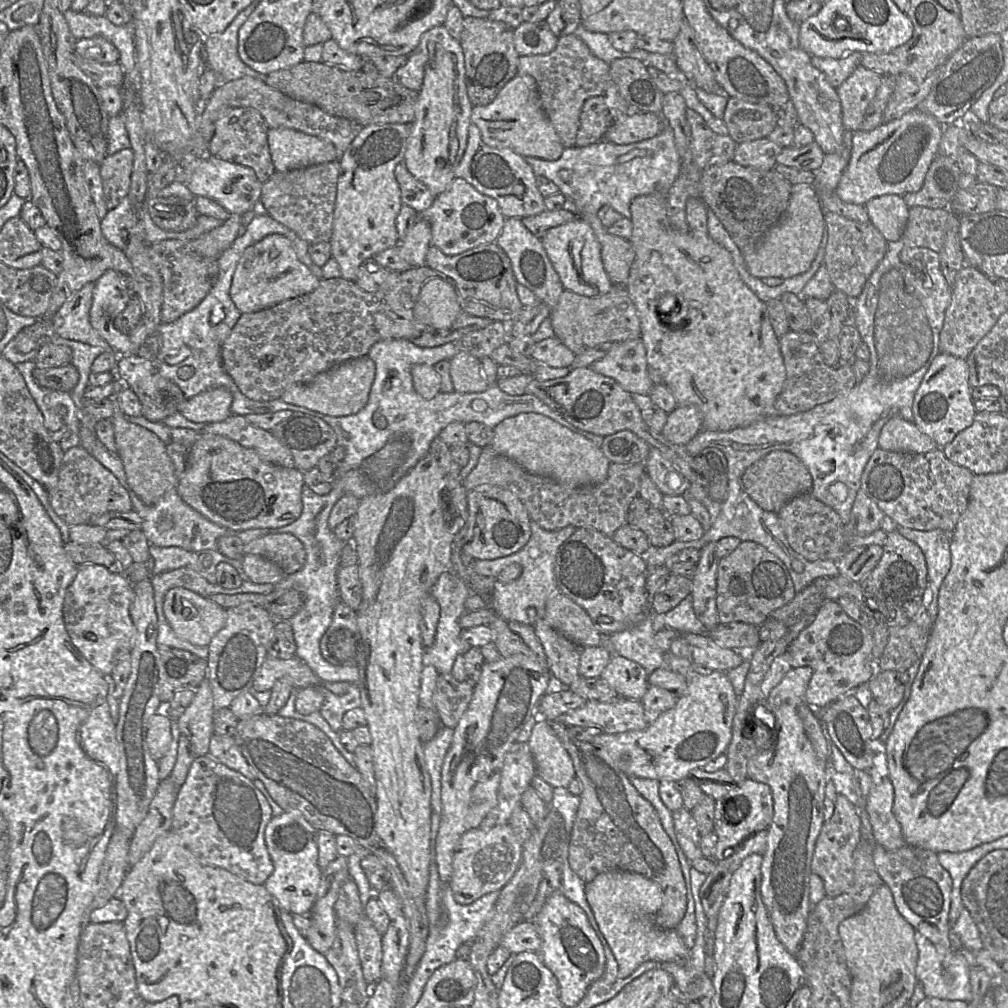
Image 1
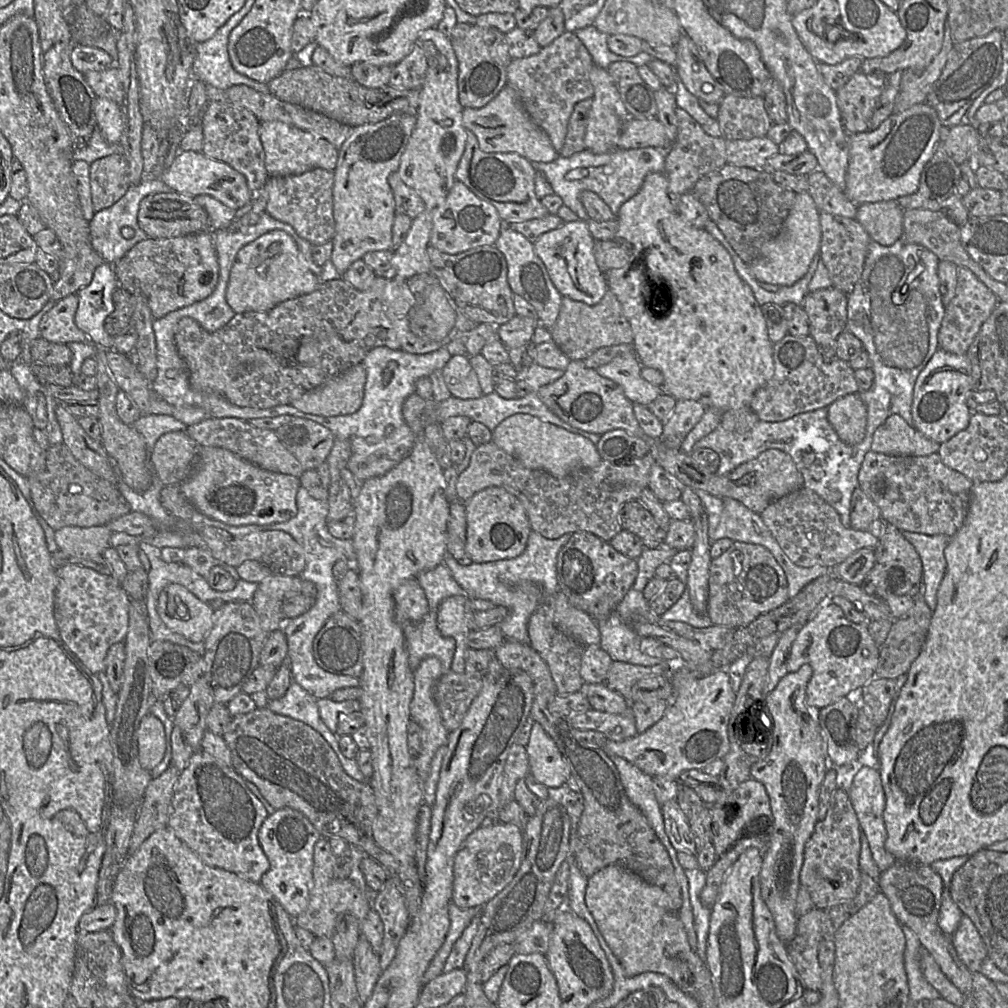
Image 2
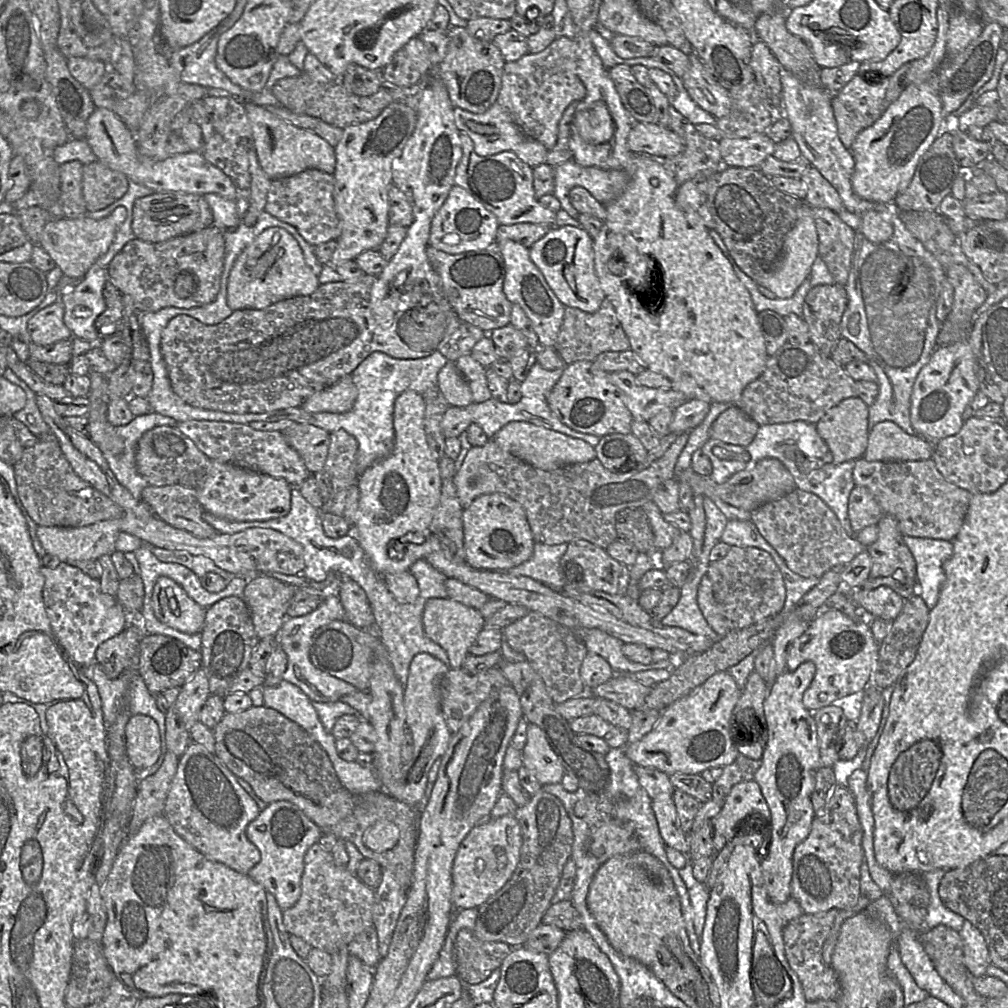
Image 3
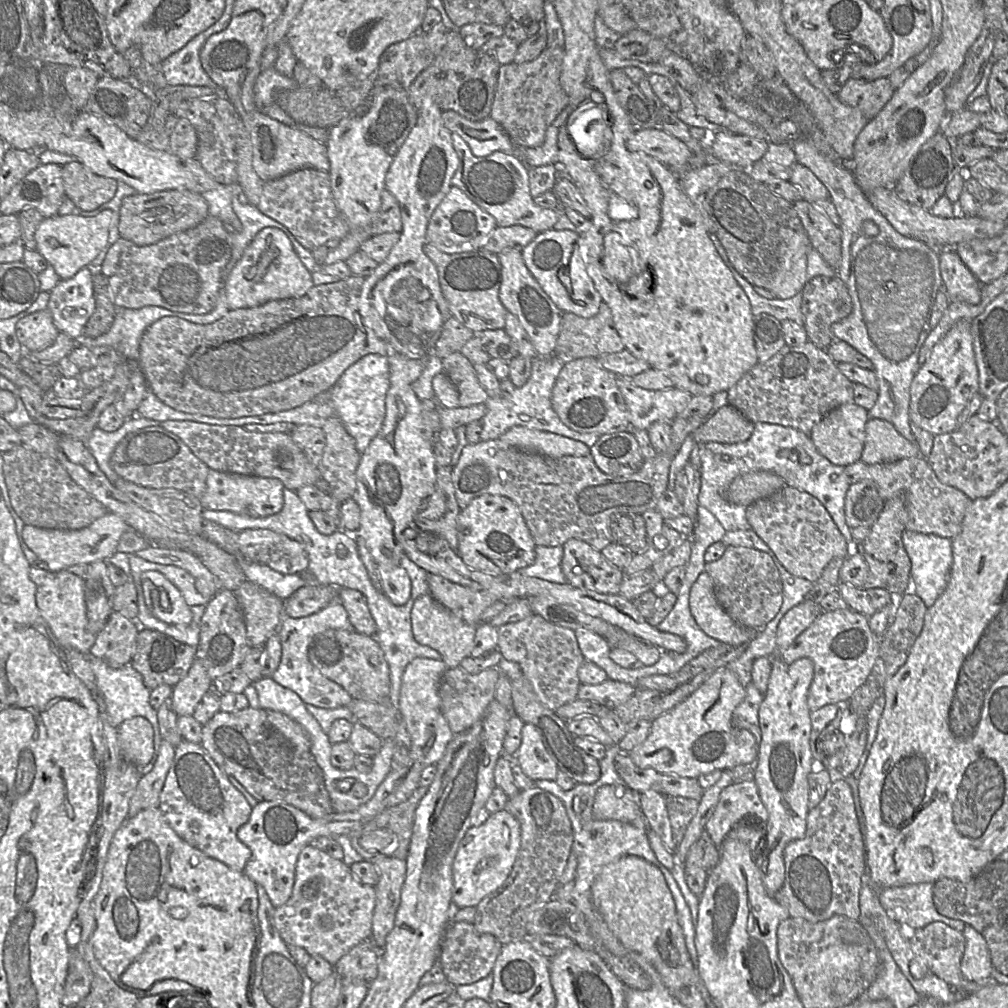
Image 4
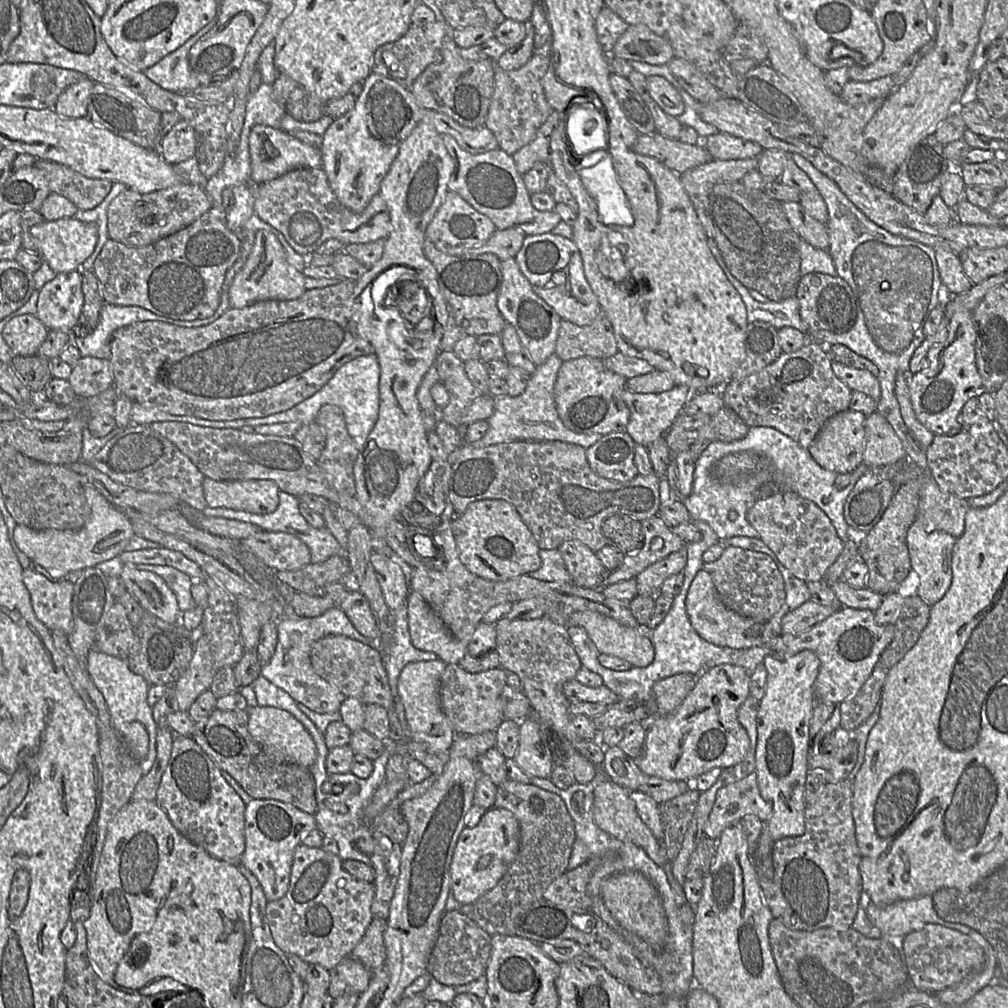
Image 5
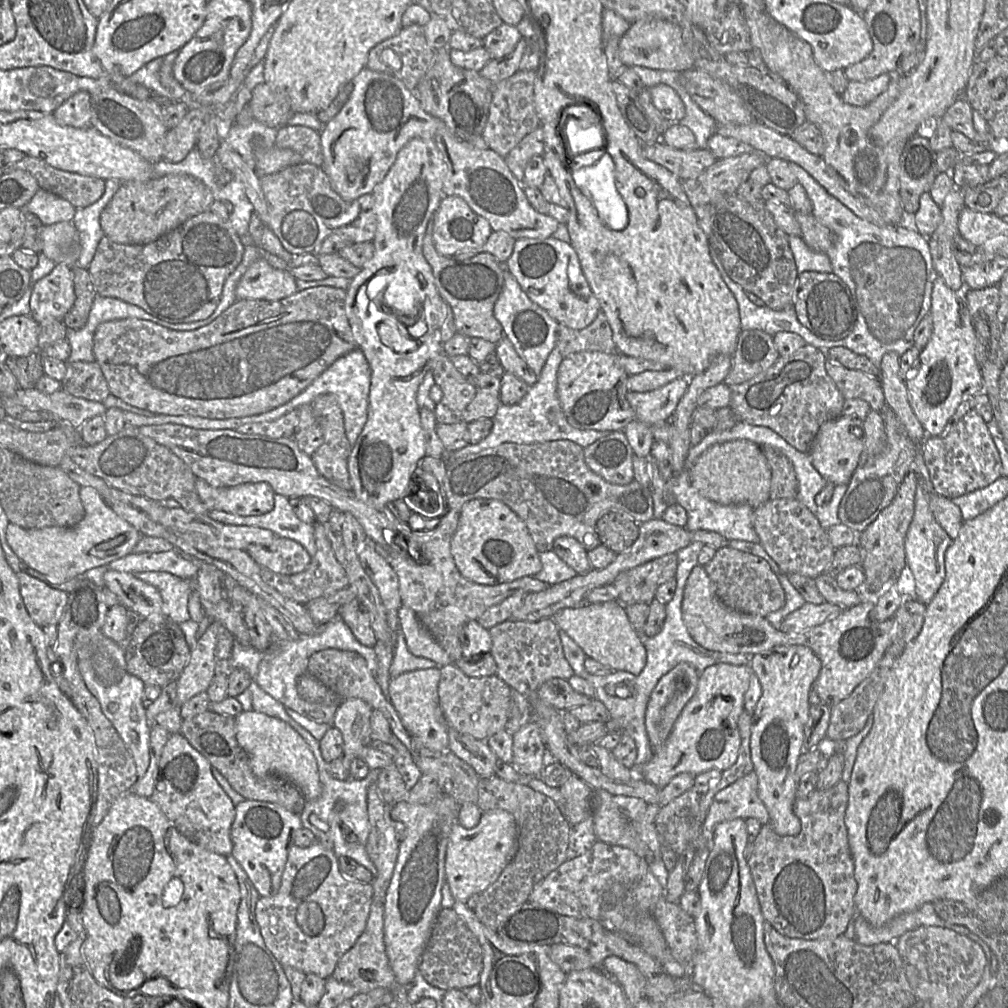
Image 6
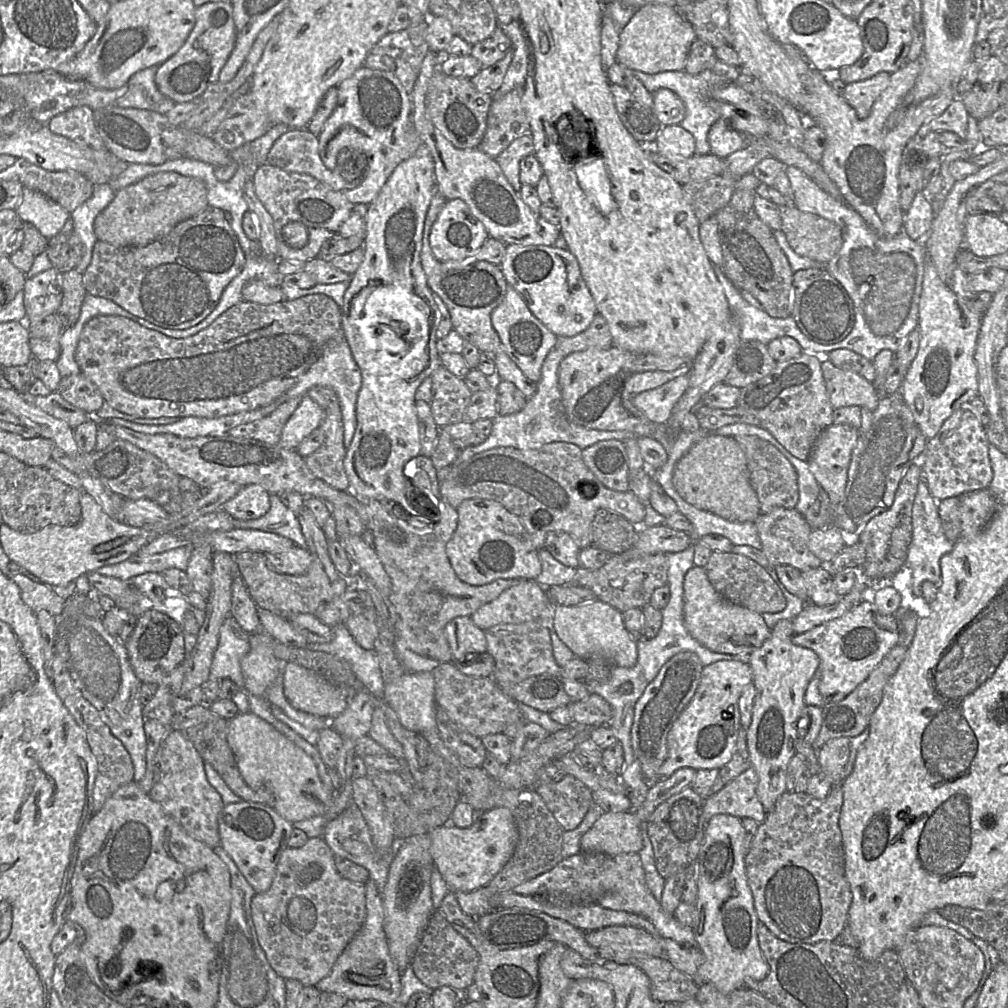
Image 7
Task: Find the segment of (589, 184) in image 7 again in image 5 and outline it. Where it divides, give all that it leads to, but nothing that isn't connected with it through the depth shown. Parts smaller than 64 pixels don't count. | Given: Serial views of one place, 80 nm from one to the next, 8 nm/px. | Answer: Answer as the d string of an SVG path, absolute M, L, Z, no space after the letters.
M594 151L579 158L575 165L584 187L597 203L600 221L607 226L632 225L633 214L609 152Z

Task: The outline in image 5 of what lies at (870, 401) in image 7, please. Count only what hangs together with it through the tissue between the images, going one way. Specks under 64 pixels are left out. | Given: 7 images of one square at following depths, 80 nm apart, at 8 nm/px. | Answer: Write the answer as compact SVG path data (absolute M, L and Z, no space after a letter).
M832 362L834 374L852 391L860 391L875 401L881 397L881 388L878 378L871 372L863 369L848 367L839 362Z

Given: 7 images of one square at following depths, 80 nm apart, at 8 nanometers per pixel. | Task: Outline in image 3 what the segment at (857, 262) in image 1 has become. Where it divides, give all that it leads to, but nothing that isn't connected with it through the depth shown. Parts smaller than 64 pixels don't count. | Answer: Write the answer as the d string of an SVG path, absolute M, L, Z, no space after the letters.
M813 208L813 217L819 240L819 256L835 282L845 286L851 268L856 231L829 209Z

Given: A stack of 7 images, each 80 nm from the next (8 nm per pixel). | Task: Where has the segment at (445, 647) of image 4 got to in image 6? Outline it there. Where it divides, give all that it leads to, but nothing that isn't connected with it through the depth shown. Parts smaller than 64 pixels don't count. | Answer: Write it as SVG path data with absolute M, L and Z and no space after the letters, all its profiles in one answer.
M402 606L398 611L398 619L399 630L403 633L407 647L413 655L430 659L437 667L455 664L456 661L422 625L412 609Z

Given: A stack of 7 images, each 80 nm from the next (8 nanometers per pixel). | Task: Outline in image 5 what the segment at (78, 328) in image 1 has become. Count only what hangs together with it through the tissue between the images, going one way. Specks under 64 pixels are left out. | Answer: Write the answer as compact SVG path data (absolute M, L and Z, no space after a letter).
M24 314L11 318L2 330L2 337L14 356L32 356L45 341L49 329L36 314Z

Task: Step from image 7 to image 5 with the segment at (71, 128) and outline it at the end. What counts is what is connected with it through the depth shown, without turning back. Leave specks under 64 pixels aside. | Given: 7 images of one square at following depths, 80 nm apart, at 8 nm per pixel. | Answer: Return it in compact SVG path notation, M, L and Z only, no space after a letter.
M85 78L68 86L59 96L54 111L61 117L88 117L89 98L95 82Z

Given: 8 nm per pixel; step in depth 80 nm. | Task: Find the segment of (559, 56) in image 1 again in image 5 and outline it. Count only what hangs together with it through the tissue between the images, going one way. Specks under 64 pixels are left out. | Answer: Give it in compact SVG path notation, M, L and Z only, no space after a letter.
M533 54L528 62L518 69L496 68L493 96L484 126L494 134L498 148L509 155L532 142L539 128L554 111L545 97L542 86L549 63L549 55Z

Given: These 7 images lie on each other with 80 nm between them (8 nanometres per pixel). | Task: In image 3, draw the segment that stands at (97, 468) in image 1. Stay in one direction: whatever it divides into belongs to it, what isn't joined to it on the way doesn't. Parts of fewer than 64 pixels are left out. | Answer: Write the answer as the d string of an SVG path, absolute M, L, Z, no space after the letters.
M56 440L25 448L13 469L18 501L38 526L83 527L124 514L118 504L74 472Z

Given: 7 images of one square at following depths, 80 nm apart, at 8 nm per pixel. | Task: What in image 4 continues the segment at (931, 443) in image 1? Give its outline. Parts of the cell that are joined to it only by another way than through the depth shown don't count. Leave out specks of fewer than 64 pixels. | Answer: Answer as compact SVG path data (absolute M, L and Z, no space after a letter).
M871 418L866 423L865 445L860 460L866 464L919 457L916 442L903 437L887 420Z

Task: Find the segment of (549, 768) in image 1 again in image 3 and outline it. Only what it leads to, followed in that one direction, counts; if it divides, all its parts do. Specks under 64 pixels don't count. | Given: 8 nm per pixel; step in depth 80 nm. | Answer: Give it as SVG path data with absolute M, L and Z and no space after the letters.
M528 724L527 740L521 754L522 767L540 784L561 782L564 768L537 725Z

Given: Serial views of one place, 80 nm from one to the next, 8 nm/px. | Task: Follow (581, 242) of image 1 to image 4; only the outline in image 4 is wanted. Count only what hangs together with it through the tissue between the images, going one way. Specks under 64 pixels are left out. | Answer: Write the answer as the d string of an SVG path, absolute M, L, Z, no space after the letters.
M549 229L538 233L521 253L532 276L563 313L591 318L598 313L603 301L587 273L579 238L576 231Z

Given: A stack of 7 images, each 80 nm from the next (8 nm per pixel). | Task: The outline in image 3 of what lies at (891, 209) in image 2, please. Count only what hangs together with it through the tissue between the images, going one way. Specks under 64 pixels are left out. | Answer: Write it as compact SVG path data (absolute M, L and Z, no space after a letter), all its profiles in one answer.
M844 209L837 214L844 223L855 231L859 230L873 243L886 242L893 235L894 228L890 221L890 214L896 213L870 210L859 217Z

